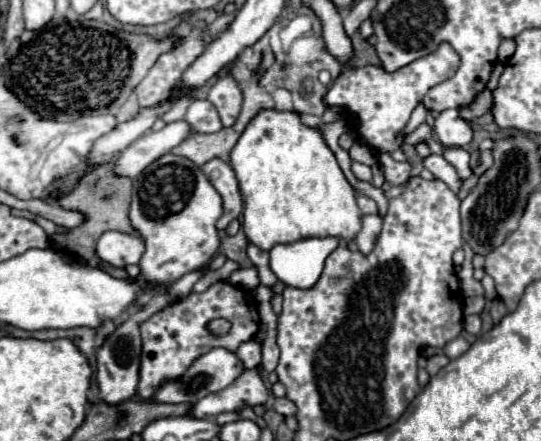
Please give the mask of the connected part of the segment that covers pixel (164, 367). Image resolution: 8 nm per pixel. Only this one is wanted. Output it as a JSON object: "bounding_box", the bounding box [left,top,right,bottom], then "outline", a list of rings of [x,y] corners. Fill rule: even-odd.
{"bounding_box":[138,282,260,402],"outline":[[[216,282],[204,292],[192,292],[190,296],[166,306],[164,310],[156,312],[150,320],[146,320],[140,328],[142,336],[142,360],[140,360],[140,382],[138,382],[138,396],[146,402],[154,400],[156,390],[164,382],[178,380],[194,360],[198,360],[202,354],[206,354],[212,348],[226,348],[230,352],[236,352],[238,346],[246,340],[252,340],[258,332],[260,316],[256,308],[256,300],[250,296],[250,292],[240,290],[228,282]],[[212,318],[228,318],[232,322],[232,330],[216,338],[206,330],[206,324]]]}

